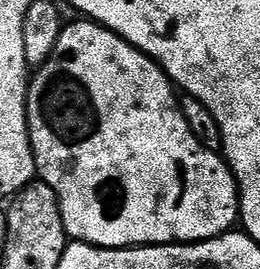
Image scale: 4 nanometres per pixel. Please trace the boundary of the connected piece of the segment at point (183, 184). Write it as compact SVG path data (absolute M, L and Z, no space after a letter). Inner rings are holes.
M91 20L79 21L69 21L65 25L64 31L58 36L58 44L54 44L54 52L50 52L48 59L31 75L28 83L28 135L36 161L36 173L39 181L45 182L56 194L64 230L69 239L89 242L92 246L101 246L103 250L126 250L130 246L171 246L186 242L205 242L220 234L229 233L240 217L240 191L236 177L217 151L208 150L196 139L194 132L190 132L190 124L186 124L180 111L178 94L172 79L154 59L148 58L106 27Z

